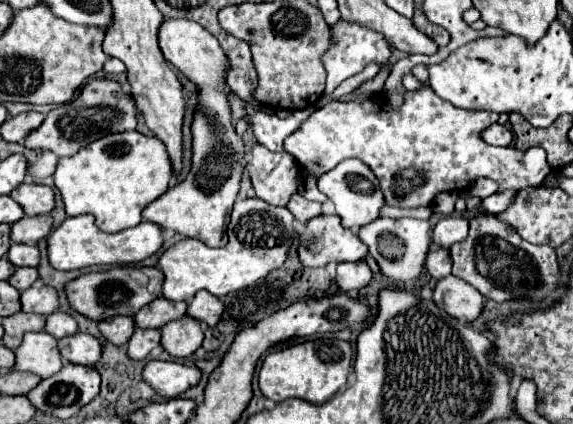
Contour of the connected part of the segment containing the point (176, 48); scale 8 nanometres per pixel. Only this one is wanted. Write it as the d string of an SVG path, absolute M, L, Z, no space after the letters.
M165 20L159 28L159 46L165 60L197 86L197 108L191 124L193 158L185 180L151 202L143 210L143 220L189 238L195 236L207 246L223 246L227 244L227 238L223 238L225 218L239 194L241 176L245 172L245 142L243 136L235 132L229 92L225 90L229 74L227 56L223 56L223 48L219 48L215 36L193 20Z

